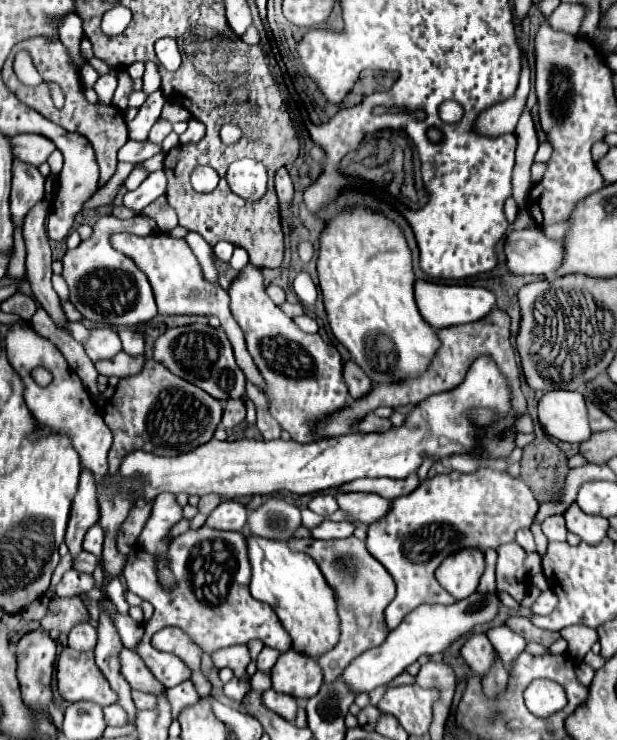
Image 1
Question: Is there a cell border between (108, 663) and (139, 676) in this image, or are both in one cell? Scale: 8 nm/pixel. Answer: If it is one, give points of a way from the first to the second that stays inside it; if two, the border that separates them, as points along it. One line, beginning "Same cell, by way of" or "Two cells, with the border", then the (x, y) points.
Two cells, with the border (123, 648), (120, 649), (119, 652), (120, 673), (124, 676), (124, 679), (126, 679), (126, 681), (128, 681), (128, 683), (130, 684), (131, 690)

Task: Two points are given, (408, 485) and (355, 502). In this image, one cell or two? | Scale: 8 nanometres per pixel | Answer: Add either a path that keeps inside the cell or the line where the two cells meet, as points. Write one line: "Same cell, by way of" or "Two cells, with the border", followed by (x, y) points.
Two cells, with the border (336, 496), (342, 493), (349, 492), (366, 492), (375, 493), (384, 496), (386, 499), (392, 500)

